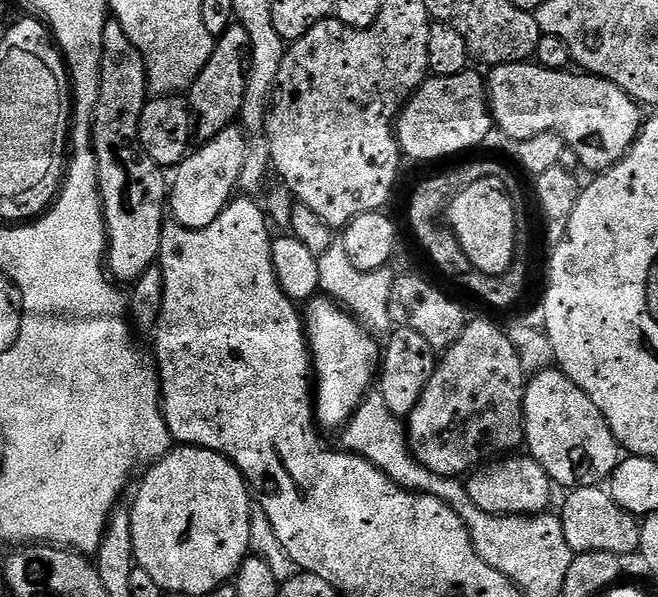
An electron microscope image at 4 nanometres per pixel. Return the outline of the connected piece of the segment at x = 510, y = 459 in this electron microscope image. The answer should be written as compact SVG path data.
M509 454L477 468L467 477L466 487L474 506L495 516L539 516L547 513L554 491L546 470L527 454Z

